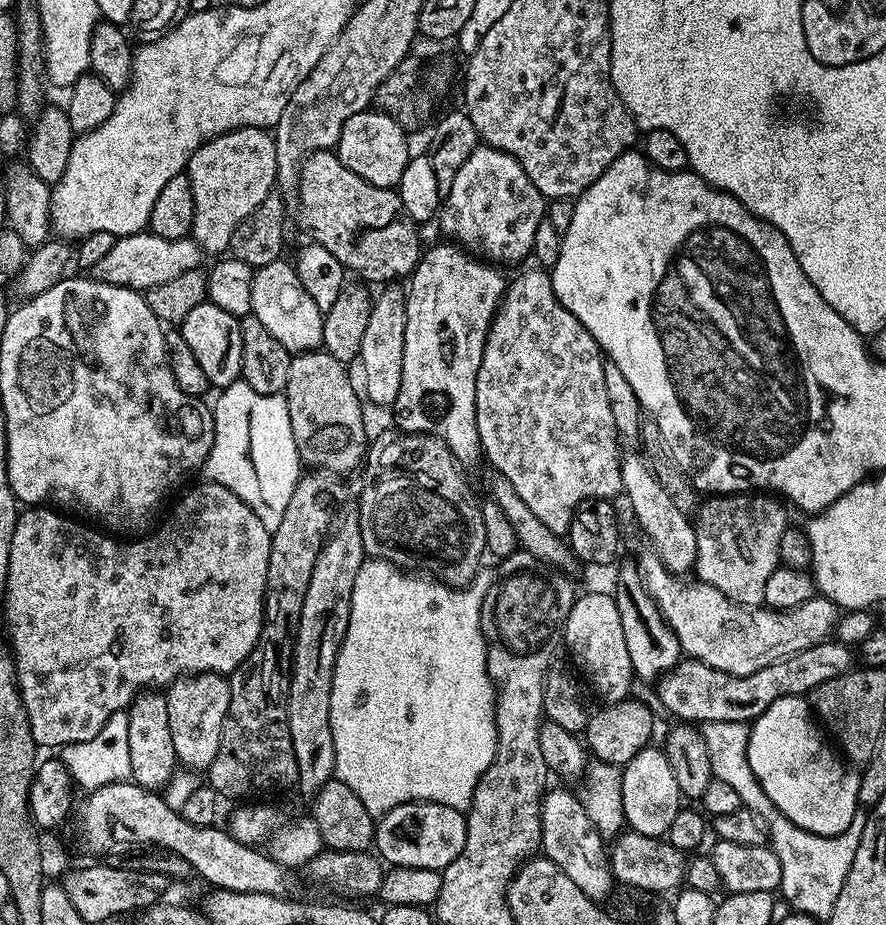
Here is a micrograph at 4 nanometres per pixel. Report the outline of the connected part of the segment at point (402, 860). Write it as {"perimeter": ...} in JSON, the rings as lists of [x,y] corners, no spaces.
{"perimeter":[[[413,800],[399,804],[376,824],[374,848],[385,865],[397,868],[434,868],[442,870],[462,854],[466,846],[465,813],[450,806],[435,804],[429,800]]]}

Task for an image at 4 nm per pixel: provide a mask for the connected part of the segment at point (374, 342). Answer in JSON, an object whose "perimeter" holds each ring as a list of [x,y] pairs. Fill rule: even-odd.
{"perimeter":[[[396,286],[385,287],[381,292],[384,293],[381,296],[377,295],[372,301],[370,322],[362,338],[358,365],[360,364],[361,370],[364,371],[362,392],[367,403],[387,409],[398,398],[398,390],[402,386],[402,346],[406,342],[406,306],[405,293],[401,289],[399,292]]]}

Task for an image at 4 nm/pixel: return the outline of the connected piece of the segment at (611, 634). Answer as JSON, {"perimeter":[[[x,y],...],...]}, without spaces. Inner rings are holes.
{"perimeter":[[[588,592],[577,595],[572,604],[570,614],[564,623],[564,635],[562,637],[563,647],[568,647],[572,660],[584,671],[583,679],[590,685],[591,691],[601,696],[601,701],[609,704],[617,704],[620,700],[629,699],[628,692],[634,685],[634,673],[630,662],[630,650],[626,650],[626,638],[622,635],[622,618],[618,618],[618,606],[615,595],[604,592]]]}

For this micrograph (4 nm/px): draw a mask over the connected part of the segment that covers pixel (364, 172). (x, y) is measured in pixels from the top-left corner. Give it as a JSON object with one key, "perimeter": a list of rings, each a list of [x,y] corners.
{"perimeter":[[[365,110],[346,118],[346,126],[342,126],[340,141],[334,151],[347,168],[358,174],[358,178],[379,188],[395,189],[410,159],[407,139],[404,127],[394,118],[379,110]]]}

